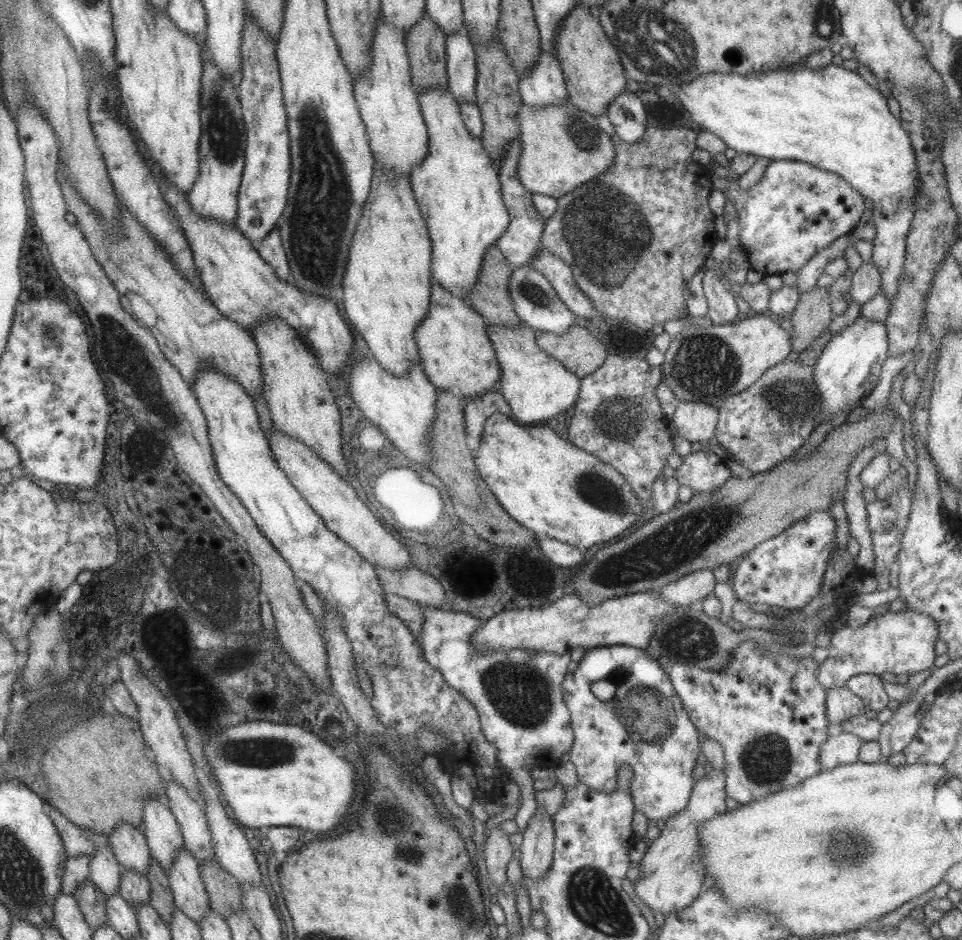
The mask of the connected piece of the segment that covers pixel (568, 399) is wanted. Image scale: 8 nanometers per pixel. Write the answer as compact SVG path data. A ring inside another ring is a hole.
M521 322L515 326L488 324L487 337L499 365L497 390L509 405L510 416L523 425L546 424L552 417L571 408L579 394L580 377L543 352L536 345L534 336L534 331Z

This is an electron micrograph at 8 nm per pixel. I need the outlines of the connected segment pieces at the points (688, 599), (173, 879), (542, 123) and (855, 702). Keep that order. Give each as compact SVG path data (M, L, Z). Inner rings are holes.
M697 570L677 580L664 584L658 591L659 597L683 607L701 601L712 592L715 580L712 570Z
M184 844L169 867L168 883L174 907L198 924L203 914L209 912L209 900L201 880L200 864Z
M568 100L541 108L521 102L515 121L519 124L517 139L521 142L515 176L529 192L557 199L603 174L615 160L612 137L601 130L597 116L575 108Z
M845 685L841 688L825 689L825 717L828 726L842 725L842 722L853 716L863 715L866 709L861 698L849 691Z

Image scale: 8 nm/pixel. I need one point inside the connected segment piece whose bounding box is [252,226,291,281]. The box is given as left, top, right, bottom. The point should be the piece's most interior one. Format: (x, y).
(270, 249)

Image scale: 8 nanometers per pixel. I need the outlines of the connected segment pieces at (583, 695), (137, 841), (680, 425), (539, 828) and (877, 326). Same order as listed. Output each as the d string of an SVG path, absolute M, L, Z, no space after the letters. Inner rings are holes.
M631 646L591 648L584 652L581 660L568 674L565 674L561 688L574 736L571 748L568 750L568 761L574 764L578 781L597 792L611 793L617 787L619 767L627 765L631 767L629 793L636 810L651 820L667 820L677 812L681 812L693 788L694 780L691 774L700 753L702 737L689 721L687 711L683 708L661 665L653 658L649 658L643 650ZM597 680L607 680L616 686L611 699L601 701L591 693L589 684Z
M119 821L107 837L113 856L117 859L122 871L147 874L151 858L146 836L141 828L125 823L125 821Z
M679 401L669 419L679 437L700 442L714 438L718 409L704 402Z
M536 806L533 816L522 832L519 846L519 864L522 876L529 880L541 880L551 864L554 846L554 828L552 817Z
M858 316L851 325L830 336L813 365L813 385L823 405L820 424L842 410L845 412L848 405L860 402L878 384L887 351L888 336L884 321L871 321Z

